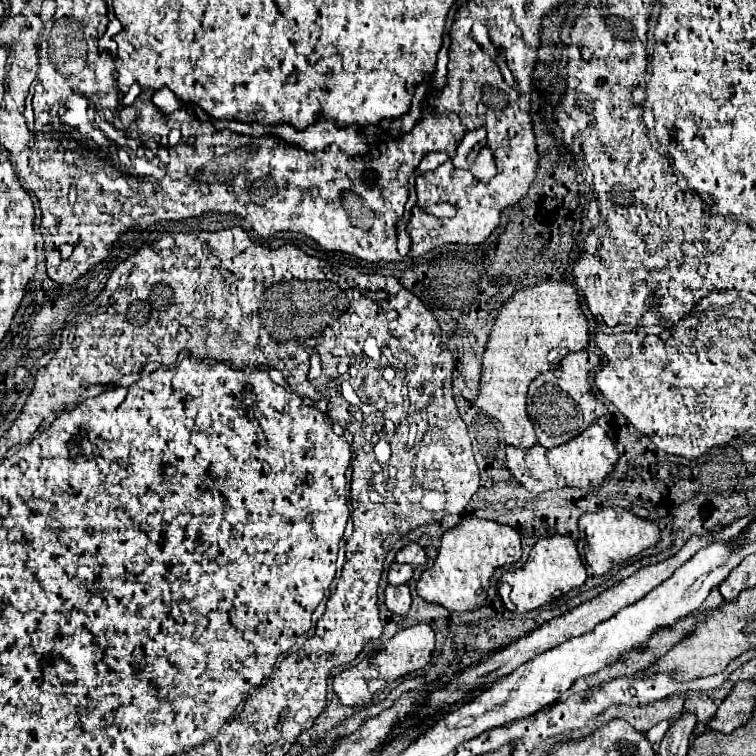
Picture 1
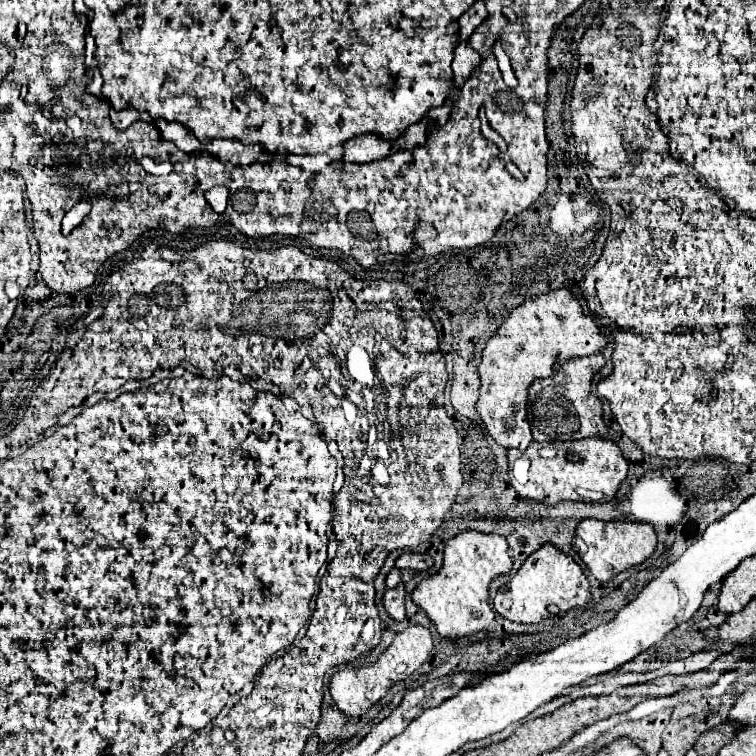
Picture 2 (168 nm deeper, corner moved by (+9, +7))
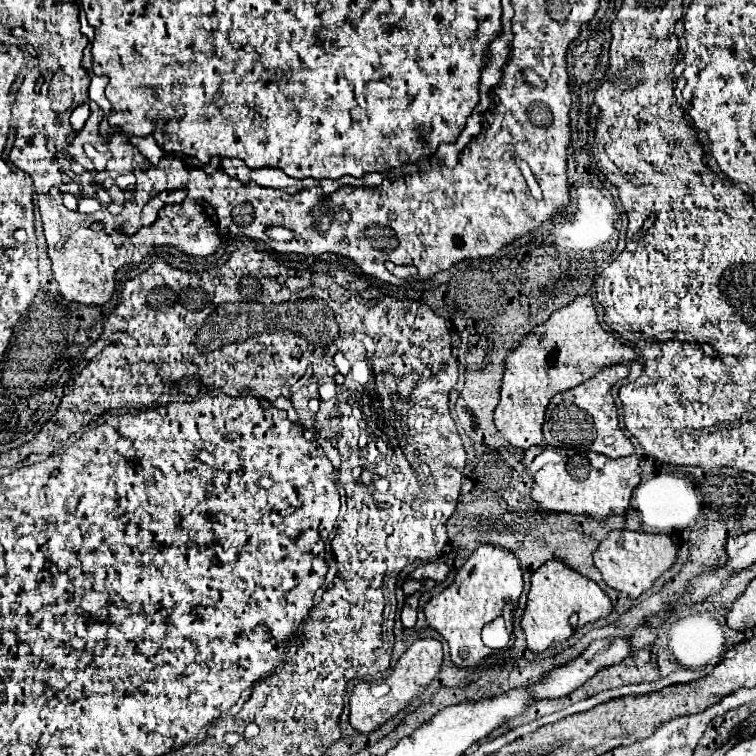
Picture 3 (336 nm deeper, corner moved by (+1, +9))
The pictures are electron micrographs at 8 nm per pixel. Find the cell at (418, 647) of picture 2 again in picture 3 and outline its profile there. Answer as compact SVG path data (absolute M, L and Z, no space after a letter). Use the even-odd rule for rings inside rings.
M418 638L414 640L398 664L392 668L390 678L382 682L360 682L354 686L350 696L350 724L364 734L370 734L378 726L382 726L386 720L390 720L396 712L404 710L406 704L410 704L412 698L420 696L424 688L434 680L434 676L440 672L442 664L442 644L434 638Z

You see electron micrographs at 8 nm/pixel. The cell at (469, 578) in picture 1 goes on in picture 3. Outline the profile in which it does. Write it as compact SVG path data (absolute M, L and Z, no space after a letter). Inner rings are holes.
M482 544L466 558L462 570L456 572L452 584L424 604L424 614L428 618L430 628L436 628L448 642L452 662L458 668L466 668L480 664L486 656L494 652L492 648L484 646L482 628L496 616L504 616L508 620L520 594L522 594L522 570L516 554L508 548Z

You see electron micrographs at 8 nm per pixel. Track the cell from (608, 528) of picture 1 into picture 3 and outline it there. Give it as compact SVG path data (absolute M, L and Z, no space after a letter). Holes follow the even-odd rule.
M612 530L600 542L594 552L594 564L602 572L604 582L620 592L630 594L630 598L638 598L652 582L672 566L676 558L676 546L666 534L652 532L632 532L632 530Z

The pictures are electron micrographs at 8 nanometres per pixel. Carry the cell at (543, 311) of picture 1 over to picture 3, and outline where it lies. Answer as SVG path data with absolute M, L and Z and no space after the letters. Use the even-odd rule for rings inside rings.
M590 296L574 298L568 306L556 310L546 322L524 334L520 344L508 352L504 360L500 402L494 410L498 432L520 450L540 446L544 442L544 412L556 392L578 386L602 366L610 366L612 362L630 362L636 358L638 354L630 346L602 330Z

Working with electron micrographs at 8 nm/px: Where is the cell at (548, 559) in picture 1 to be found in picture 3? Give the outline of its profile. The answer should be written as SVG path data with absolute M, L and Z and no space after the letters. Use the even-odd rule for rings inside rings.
M548 560L532 574L532 588L528 592L526 610L522 614L520 626L526 634L528 648L532 652L542 652L556 642L568 640L578 628L598 618L604 618L612 610L612 602L606 592L590 578L584 578L574 568L564 562ZM576 614L576 622L570 622L570 616Z

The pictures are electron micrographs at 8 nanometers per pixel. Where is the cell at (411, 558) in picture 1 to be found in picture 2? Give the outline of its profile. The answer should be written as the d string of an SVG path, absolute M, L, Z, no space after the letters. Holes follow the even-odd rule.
M404 552L398 560L396 560L396 568L398 570L416 570L416 572L424 572L430 570L434 566L432 558L428 554L418 554L418 552Z

